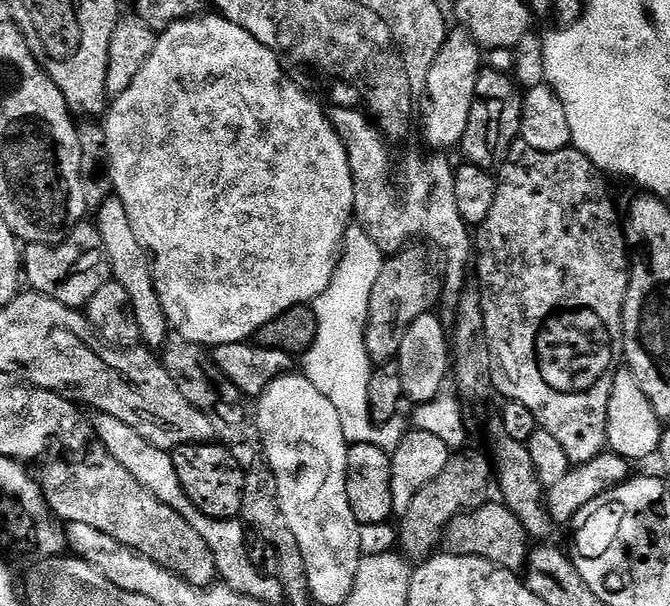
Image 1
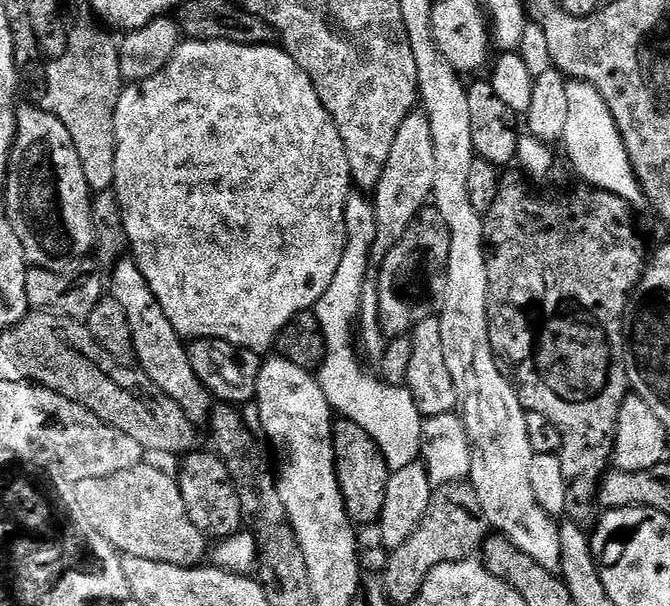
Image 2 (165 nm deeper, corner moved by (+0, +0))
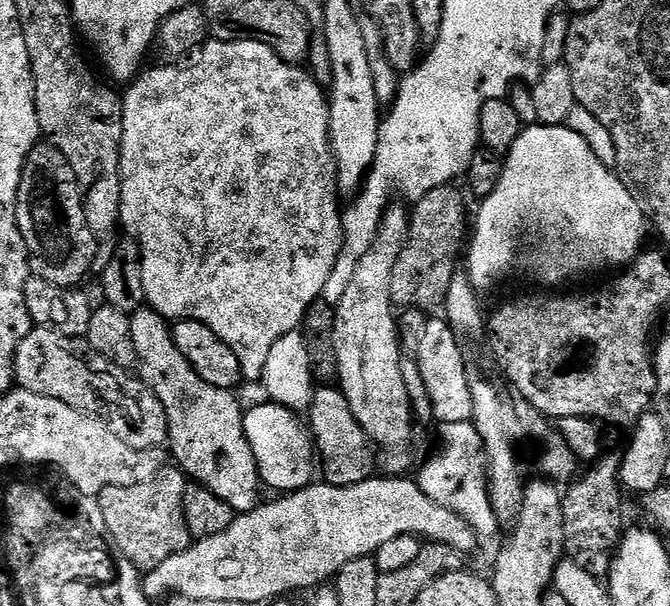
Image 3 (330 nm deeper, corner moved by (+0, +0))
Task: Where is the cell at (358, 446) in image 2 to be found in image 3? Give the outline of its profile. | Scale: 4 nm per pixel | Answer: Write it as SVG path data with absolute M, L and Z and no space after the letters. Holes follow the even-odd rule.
M320 386L313 391L306 413L306 424L314 441L318 460L324 463L323 479L334 486L354 486L373 475L374 448L358 424L348 401L341 398L339 387Z

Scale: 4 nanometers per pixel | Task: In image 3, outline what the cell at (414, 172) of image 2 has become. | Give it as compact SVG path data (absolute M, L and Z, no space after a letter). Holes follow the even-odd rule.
M389 205L374 244L358 262L351 281L335 305L334 346L339 368L338 386L348 401L354 418L369 441L377 448L385 475L405 475L412 464L413 412L402 379L398 320L390 298L391 275L408 241L409 211L405 206Z

